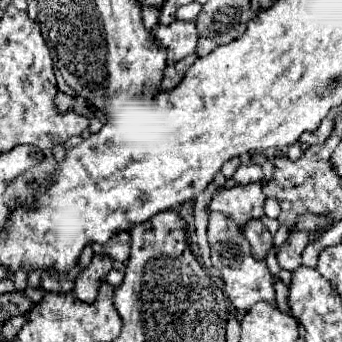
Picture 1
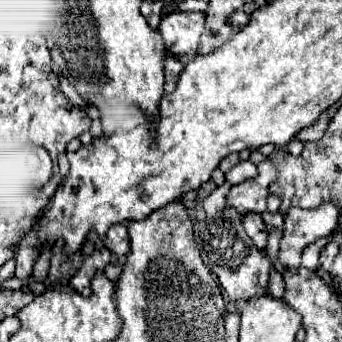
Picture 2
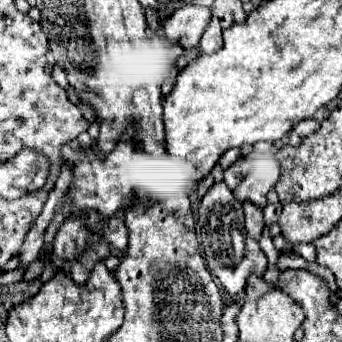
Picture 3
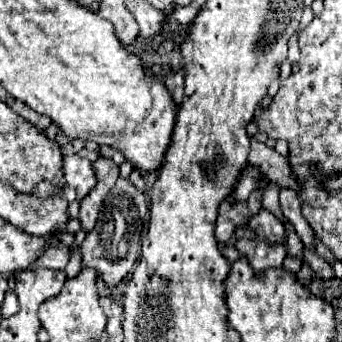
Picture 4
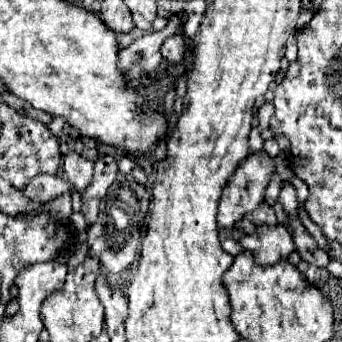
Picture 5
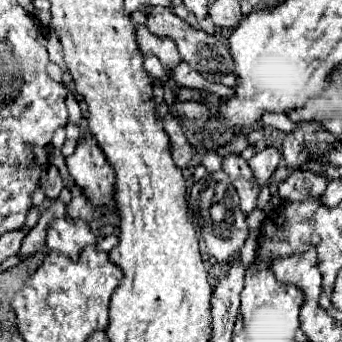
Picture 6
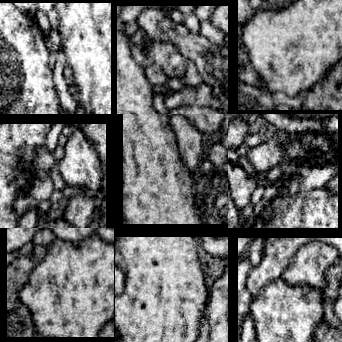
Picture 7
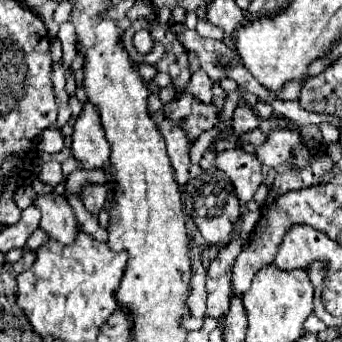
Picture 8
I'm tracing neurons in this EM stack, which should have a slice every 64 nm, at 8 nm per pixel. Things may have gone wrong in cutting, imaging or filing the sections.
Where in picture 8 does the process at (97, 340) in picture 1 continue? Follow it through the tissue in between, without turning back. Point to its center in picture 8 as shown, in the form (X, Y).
(67, 296)

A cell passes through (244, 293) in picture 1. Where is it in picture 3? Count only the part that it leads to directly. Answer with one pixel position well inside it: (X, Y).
(221, 228)

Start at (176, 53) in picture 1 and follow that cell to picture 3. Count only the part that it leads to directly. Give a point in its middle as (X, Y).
(185, 28)

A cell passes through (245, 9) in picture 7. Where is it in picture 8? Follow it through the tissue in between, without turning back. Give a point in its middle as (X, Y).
(224, 12)

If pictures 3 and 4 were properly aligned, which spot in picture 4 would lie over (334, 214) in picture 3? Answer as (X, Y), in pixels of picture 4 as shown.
(7, 214)

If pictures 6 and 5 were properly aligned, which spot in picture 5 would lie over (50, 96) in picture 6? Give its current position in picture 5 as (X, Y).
(291, 96)

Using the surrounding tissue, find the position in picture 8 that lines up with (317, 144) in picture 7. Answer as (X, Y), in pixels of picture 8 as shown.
(321, 145)

